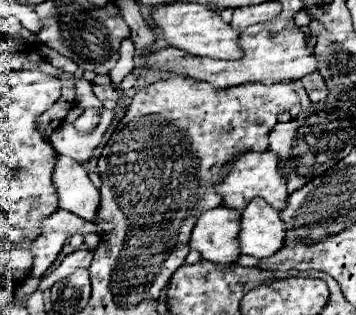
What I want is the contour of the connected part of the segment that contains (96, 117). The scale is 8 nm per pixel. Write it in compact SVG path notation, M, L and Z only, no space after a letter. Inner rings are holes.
M86 109L76 121L74 121L74 127L78 129L78 131L92 131L96 125L98 125L98 121L100 121L100 109Z

